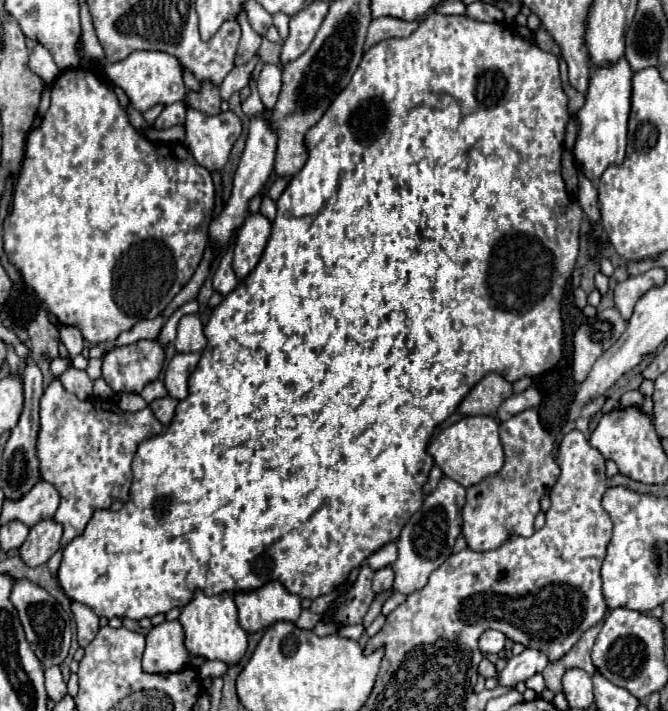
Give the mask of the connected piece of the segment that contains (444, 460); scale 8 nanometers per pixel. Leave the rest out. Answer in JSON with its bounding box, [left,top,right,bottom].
[429,416,503,488]

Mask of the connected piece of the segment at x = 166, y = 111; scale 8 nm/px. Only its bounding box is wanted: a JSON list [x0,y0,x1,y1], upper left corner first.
[155,102,185,130]

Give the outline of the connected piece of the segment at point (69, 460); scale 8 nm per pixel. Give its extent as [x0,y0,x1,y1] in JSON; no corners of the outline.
[37,380,163,546]

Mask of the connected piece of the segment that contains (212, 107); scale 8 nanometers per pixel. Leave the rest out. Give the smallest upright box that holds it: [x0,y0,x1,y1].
[183,80,221,116]

